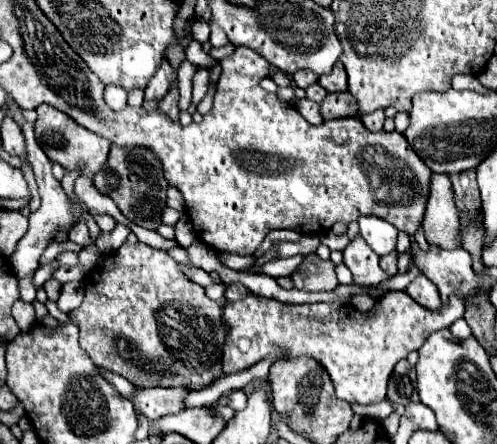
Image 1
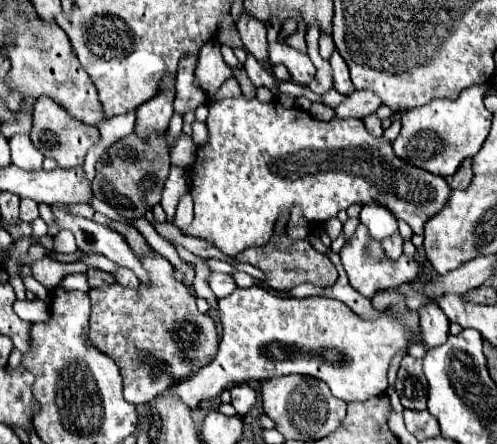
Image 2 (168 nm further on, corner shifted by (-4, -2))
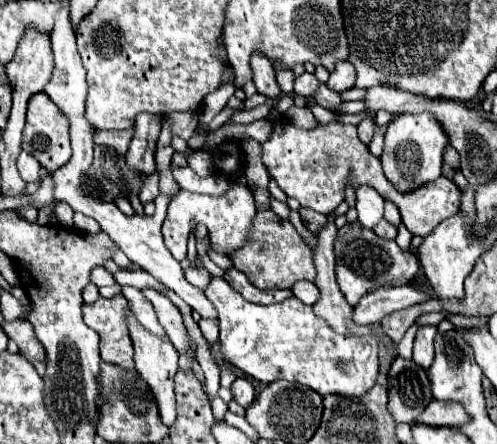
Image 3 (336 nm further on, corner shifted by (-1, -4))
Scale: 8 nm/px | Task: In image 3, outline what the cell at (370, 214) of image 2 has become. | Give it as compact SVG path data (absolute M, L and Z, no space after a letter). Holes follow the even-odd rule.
M359 185L355 189L355 209L359 211L359 223L373 229L377 221L383 219L383 197L369 185Z

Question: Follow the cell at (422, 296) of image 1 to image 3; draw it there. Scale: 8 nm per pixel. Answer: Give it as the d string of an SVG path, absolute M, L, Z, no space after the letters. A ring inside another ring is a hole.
M421 327L417 337L415 337L415 349L413 349L413 361L421 369L429 369L433 363L433 339L437 335L435 327Z

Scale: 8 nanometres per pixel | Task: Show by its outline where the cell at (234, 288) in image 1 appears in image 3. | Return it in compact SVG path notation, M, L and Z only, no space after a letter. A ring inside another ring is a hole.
M187 267L183 273L185 273L185 279L187 279L191 285L199 287L199 289L205 289L205 285L209 285L209 271L207 271L207 269Z

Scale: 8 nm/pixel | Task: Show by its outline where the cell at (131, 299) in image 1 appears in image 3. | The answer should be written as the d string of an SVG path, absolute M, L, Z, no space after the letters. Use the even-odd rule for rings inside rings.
M123 295L113 299L99 297L95 303L83 305L83 321L99 333L103 361L133 369L133 343L125 325L125 309L127 299Z

